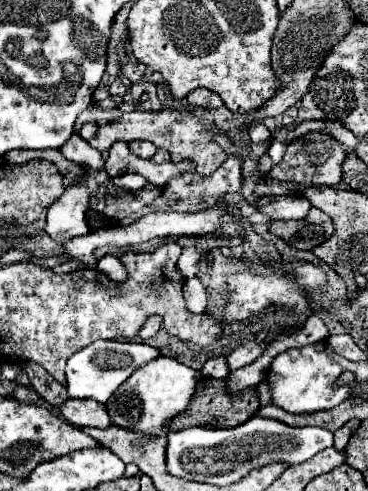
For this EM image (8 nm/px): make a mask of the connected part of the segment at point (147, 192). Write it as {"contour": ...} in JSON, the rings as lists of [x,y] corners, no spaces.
{"contour":[[[146,182],[140,190],[128,190],[128,194],[136,196],[136,198],[140,198],[144,202],[154,202],[158,196],[162,196],[162,190],[160,190],[160,186],[152,184],[152,182]]]}

